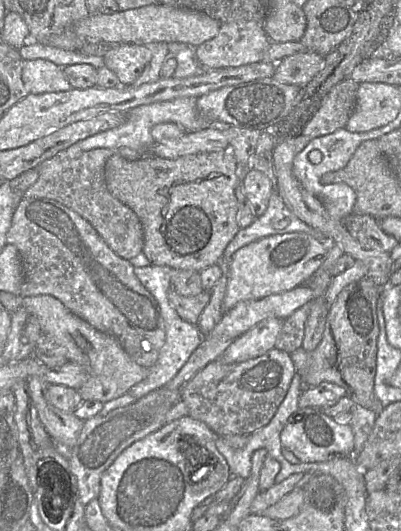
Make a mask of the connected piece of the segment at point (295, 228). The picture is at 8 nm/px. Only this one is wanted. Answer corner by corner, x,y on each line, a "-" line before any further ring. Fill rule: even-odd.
274,191
269,198
266,211
248,227
240,228
235,237
225,248
221,261
218,263
227,266
233,254
241,247
264,237
291,232
307,232
319,235
317,232
295,216
284,203
280,194

